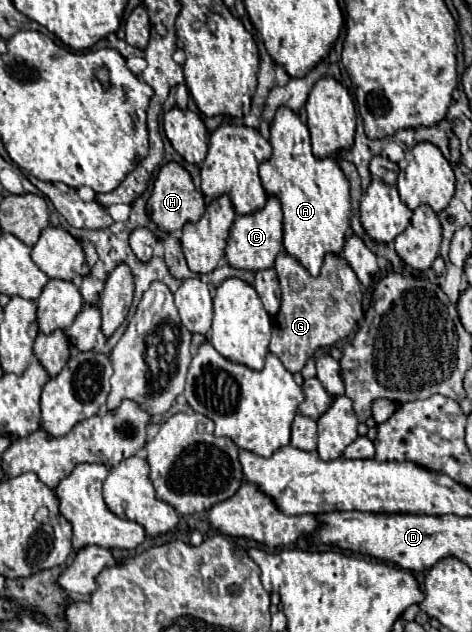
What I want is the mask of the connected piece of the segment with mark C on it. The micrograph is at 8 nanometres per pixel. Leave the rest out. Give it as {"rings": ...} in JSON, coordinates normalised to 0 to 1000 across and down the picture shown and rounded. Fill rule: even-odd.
{"rings":[[[572,310],[564,326],[525,342],[500,342],[496,358],[487,364],[487,377],[479,386],[479,408],[492,424],[551,430],[581,421],[585,405],[597,396],[597,345],[593,345],[593,320]]]}

